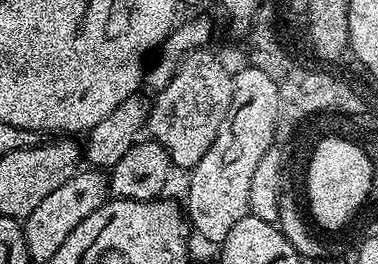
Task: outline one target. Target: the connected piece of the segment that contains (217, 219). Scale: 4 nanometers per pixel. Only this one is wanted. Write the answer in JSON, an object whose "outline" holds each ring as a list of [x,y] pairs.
{"outline":[[[246,66],[239,73],[238,71],[232,78],[232,101],[230,102],[230,110],[226,114],[226,118],[222,122],[222,126],[218,130],[218,134],[214,138],[214,142],[210,146],[210,150],[206,150],[206,154],[195,166],[190,169],[192,176],[188,180],[188,204],[186,203],[186,219],[190,225],[191,231],[196,232],[204,240],[209,240],[213,246],[219,246],[224,243],[224,239],[230,234],[230,230],[234,230],[234,226],[238,226],[238,222],[242,222],[244,216],[249,215],[248,207],[250,206],[250,182],[254,179],[254,169],[258,167],[258,162],[262,159],[262,154],[266,154],[266,150],[270,150],[274,146],[276,138],[276,123],[278,122],[278,89],[274,86],[273,80],[267,74],[262,74],[260,70],[256,70],[253,66]]]}

